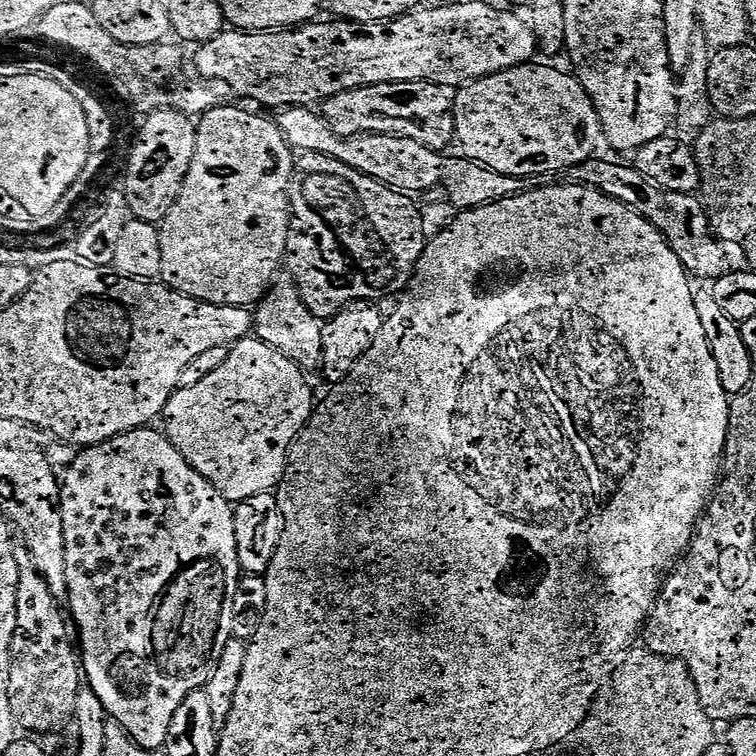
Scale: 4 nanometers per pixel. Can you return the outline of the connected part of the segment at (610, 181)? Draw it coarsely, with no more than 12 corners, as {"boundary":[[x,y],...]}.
{"boundary":[[583,161],[583,183],[667,238],[689,277],[715,282],[748,259],[716,235],[699,195],[664,192],[635,166]]}

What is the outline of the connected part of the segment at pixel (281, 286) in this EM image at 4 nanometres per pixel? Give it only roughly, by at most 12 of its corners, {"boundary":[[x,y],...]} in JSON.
{"boundary":[[290,278],[254,308],[255,339],[305,370],[324,354],[321,321]]}

